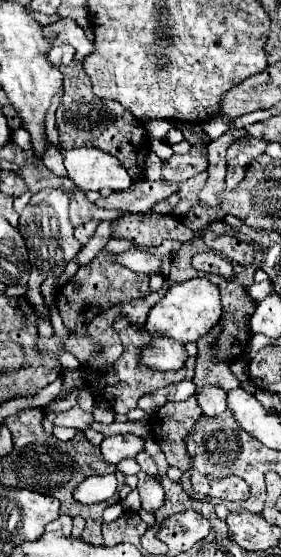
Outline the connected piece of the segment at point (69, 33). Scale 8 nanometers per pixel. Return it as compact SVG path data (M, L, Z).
M59 20L57 24L47 26L47 34L55 36L55 42L75 46L77 60L81 62L87 54L95 52L95 44L85 36L85 32L73 20Z

